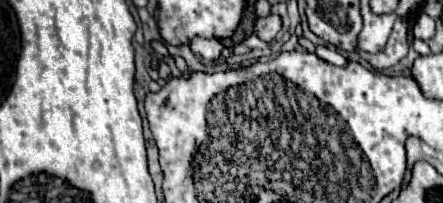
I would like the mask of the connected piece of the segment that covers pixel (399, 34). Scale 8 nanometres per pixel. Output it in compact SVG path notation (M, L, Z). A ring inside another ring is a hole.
M398 16L398 20L394 22L394 28L392 28L392 34L390 34L382 52L370 54L370 52L358 50L358 54L364 60L368 60L374 70L386 70L386 68L392 68L394 64L398 64L408 54L408 24L406 24L406 18Z

